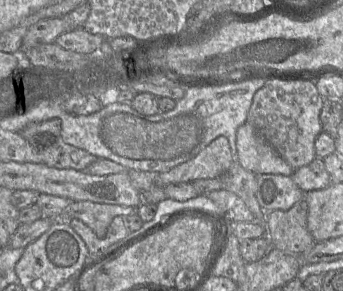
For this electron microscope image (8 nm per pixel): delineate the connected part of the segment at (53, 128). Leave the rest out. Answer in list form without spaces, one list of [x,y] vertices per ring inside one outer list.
[[[60,119],[30,123],[20,134],[38,152],[42,163],[50,167],[83,171],[97,159],[86,150],[63,141]]]

